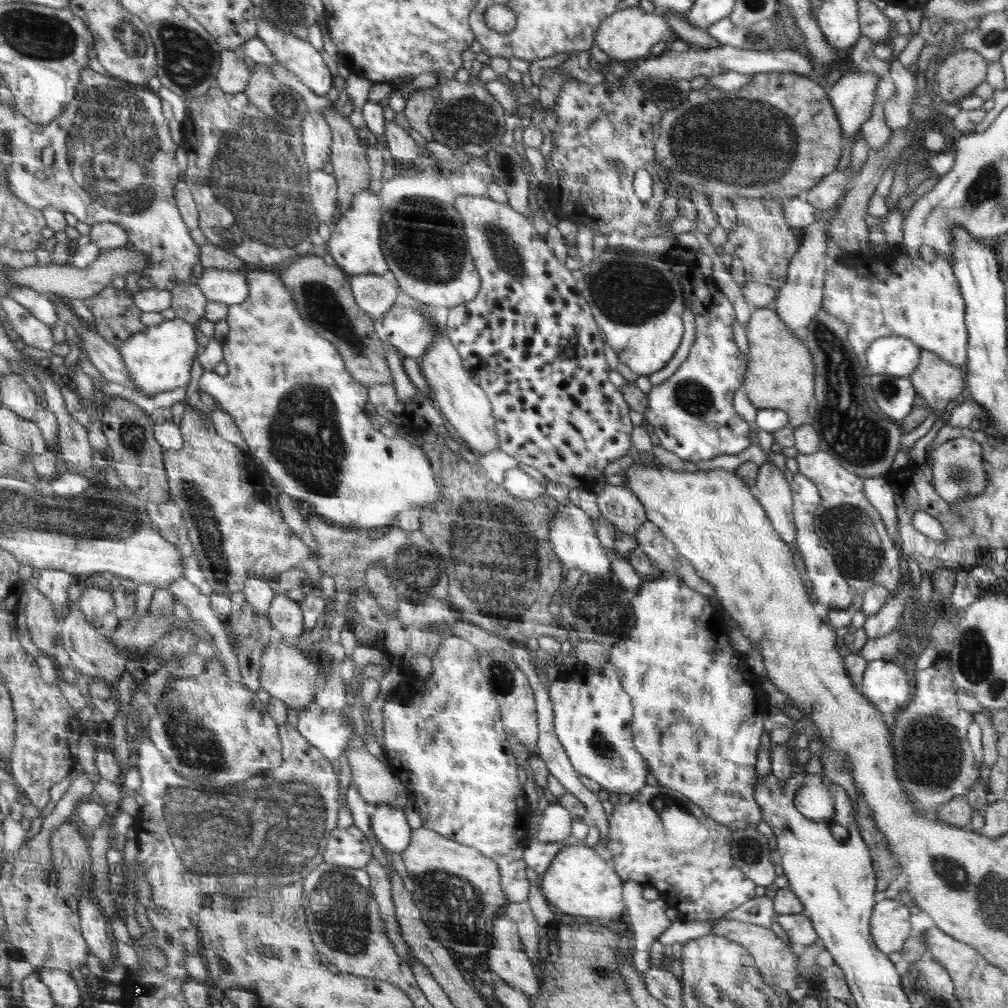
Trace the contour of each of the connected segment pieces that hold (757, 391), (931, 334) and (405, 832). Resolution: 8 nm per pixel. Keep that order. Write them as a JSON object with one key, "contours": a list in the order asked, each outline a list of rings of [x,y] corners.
{"contours":[[[[771,306],[752,309],[744,334],[749,342],[746,358],[750,358],[743,385],[748,400],[757,409],[786,411],[788,425],[794,429],[808,422],[815,402],[817,368],[805,340],[795,335]]],[[[892,247],[882,254],[876,251],[858,252],[852,256],[842,255],[836,261],[829,261],[823,286],[823,309],[848,323],[849,341],[863,364],[868,348],[874,341],[896,335],[912,339],[921,349],[933,351],[953,366],[964,366],[967,363],[969,337],[965,325],[966,306],[952,263],[942,254],[937,254],[932,262],[926,262],[920,256],[912,258],[905,253],[903,247],[900,250]]],[[[381,802],[369,818],[376,840],[388,851],[400,853],[410,844],[410,826],[400,807]]]]}

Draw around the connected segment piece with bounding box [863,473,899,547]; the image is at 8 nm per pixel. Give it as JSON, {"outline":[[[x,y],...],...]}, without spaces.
{"outline":[[[887,473],[881,476],[868,477],[864,481],[864,495],[870,504],[880,513],[886,532],[896,547],[899,537],[899,520],[894,502],[894,492],[888,484]]]}

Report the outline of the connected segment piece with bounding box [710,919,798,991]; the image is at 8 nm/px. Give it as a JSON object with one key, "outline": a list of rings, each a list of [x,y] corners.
{"outline":[[[720,919],[711,928],[711,934],[722,935],[741,943],[749,949],[749,953],[756,959],[756,965],[762,975],[765,975],[766,982],[776,984],[787,991],[796,986],[798,970],[796,970],[796,956],[790,952],[790,948],[772,932],[771,928],[740,922],[739,920]]]}

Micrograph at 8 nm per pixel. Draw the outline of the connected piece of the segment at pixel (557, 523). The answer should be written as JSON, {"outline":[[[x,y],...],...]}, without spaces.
{"outline":[[[572,502],[561,505],[557,512],[557,517],[552,520],[549,528],[549,539],[553,543],[553,550],[557,554],[557,558],[562,560],[566,570],[582,570],[591,577],[601,577],[610,570],[610,562],[604,554],[605,548],[598,542],[598,534],[596,531],[596,523],[593,518]]]}

